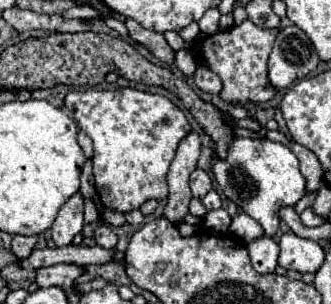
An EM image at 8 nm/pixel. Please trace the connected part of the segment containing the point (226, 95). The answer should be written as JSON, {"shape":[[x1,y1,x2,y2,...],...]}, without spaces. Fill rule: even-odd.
{"shape":[[245,20,239,26,233,26,229,30,219,30,213,36,203,38,201,42,195,42,195,52,199,58,203,56,203,62,215,70,223,82,221,98,225,102,269,102,277,88,269,84,267,76,267,56,273,48,277,32,275,30,261,30,253,22]]}

